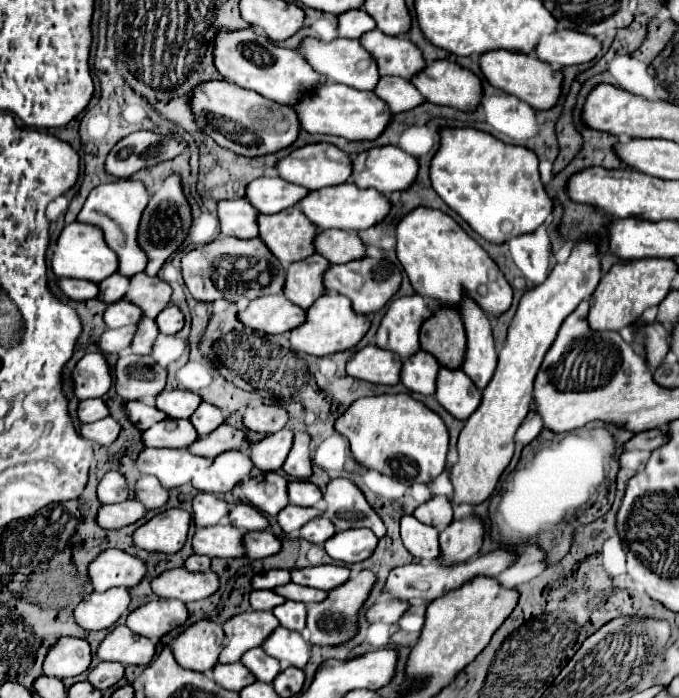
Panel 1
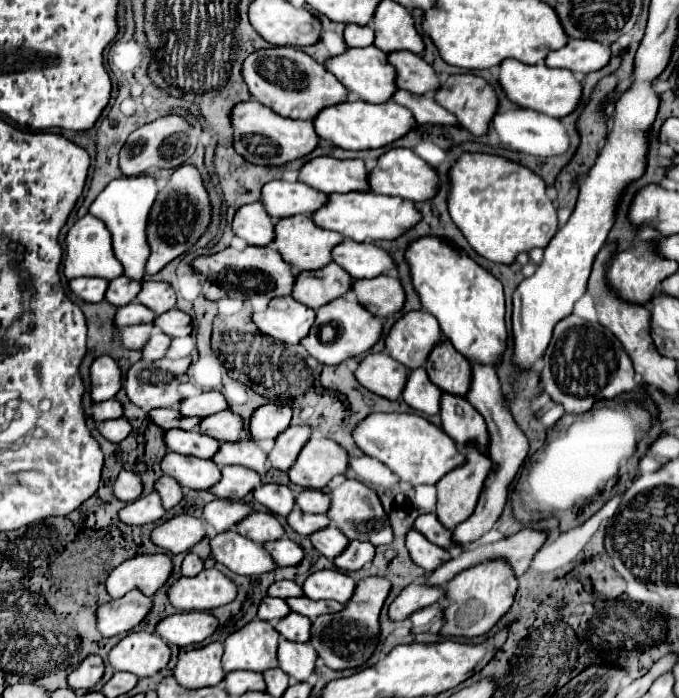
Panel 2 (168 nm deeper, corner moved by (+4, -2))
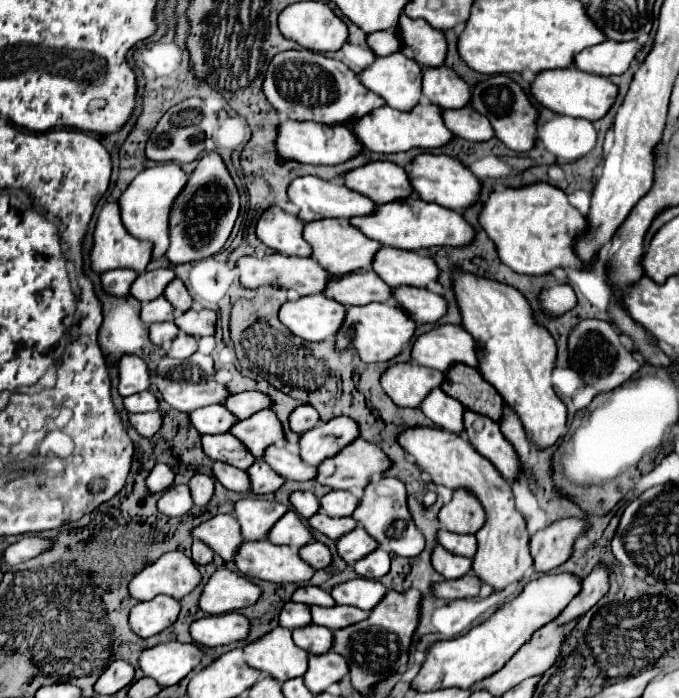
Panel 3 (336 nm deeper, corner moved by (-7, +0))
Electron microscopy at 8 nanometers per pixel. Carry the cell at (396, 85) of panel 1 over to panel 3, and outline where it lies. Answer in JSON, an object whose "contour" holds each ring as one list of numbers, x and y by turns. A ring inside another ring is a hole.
{"contour":[[470,105,462,109,442,109,442,117,444,125,462,139,488,141,494,137,488,117,476,113,474,109,470,109]]}

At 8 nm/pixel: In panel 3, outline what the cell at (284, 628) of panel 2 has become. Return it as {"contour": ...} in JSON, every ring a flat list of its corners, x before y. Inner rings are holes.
{"contour":[[316,623,294,629,292,637,294,637,294,643,298,647,302,647,308,653,316,653,316,655,326,653,332,645,332,631,316,625]]}

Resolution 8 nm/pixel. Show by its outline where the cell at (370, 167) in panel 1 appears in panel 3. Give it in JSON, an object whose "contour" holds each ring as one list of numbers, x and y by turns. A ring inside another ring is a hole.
{"contour":[[420,153,414,157,410,167,406,169,408,179,412,183,414,193,428,201,428,203,438,203,442,207,460,211,468,205,472,205,478,199,480,193,480,181,476,175,472,175,458,159,448,157,448,155,434,155,434,153]]}

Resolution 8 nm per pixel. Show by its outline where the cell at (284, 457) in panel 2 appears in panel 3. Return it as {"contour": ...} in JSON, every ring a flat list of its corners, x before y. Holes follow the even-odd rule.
{"contour":[[334,417,300,435,300,459,318,465,324,457,336,455,344,445,358,437,358,425,350,417]]}

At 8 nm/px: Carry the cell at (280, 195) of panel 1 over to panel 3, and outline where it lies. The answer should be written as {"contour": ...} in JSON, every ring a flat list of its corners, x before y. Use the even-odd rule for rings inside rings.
{"contour":[[304,175,304,177,294,179,288,187,288,199,290,199,290,203,294,203,298,207,298,217,302,221,328,219,328,217,346,217,348,219,348,217,356,217,356,215,368,215,376,209,376,205,368,197,354,193,344,185,328,183,318,177,312,177,312,175]]}

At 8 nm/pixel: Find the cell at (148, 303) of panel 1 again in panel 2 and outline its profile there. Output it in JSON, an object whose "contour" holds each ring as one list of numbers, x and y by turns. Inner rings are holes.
{"contour":[[143,281,143,289,137,295,137,301,145,307,153,309,157,315,175,307,175,291,169,283,159,281]]}

